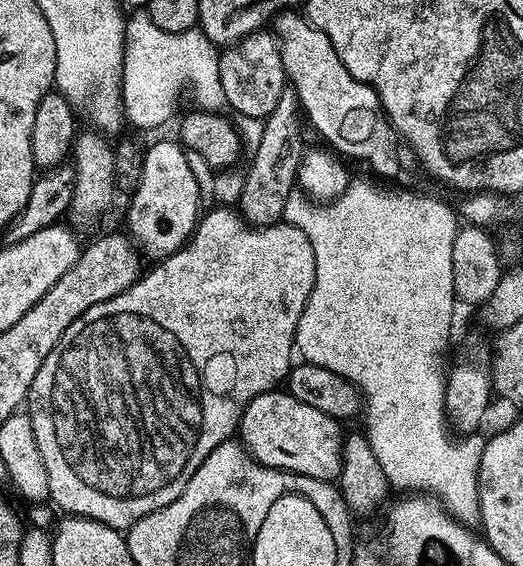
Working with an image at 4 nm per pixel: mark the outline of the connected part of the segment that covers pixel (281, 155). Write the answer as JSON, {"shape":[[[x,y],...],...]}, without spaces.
{"shape":[[[286,88],[282,96],[278,96],[274,112],[270,112],[263,119],[264,131],[261,132],[260,143],[252,154],[252,167],[244,174],[243,221],[253,227],[271,226],[284,217],[284,205],[297,185],[300,160],[306,150],[303,140],[300,139],[300,122],[302,126],[302,111],[296,101],[296,93]]]}

